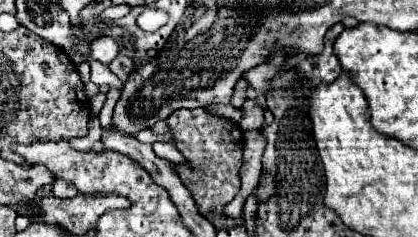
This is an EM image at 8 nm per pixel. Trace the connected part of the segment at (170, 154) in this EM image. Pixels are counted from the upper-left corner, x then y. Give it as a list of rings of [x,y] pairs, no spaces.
[[[156,142],[152,145],[152,148],[157,156],[164,158],[170,162],[185,163],[185,158],[176,148],[173,142]]]

